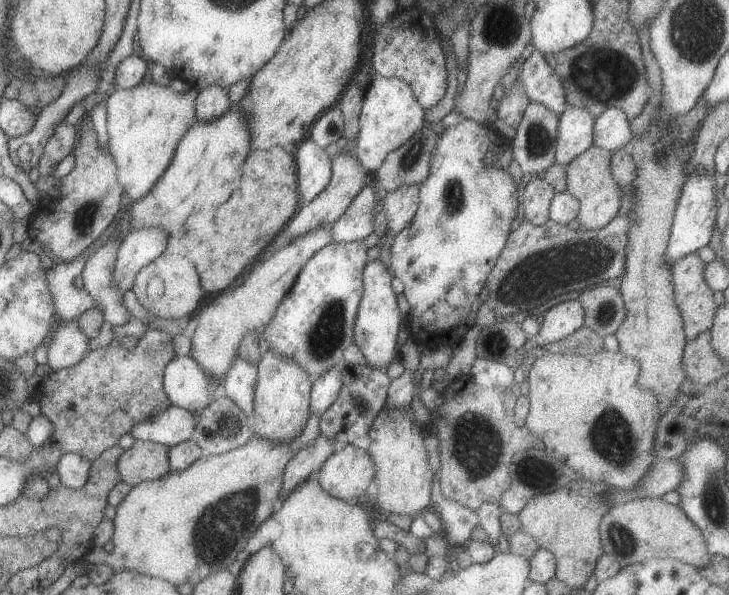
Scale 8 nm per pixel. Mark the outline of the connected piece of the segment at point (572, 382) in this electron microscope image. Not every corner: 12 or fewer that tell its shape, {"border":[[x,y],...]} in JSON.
{"border":[[538,351],[525,426],[636,489],[663,415],[640,364]]}

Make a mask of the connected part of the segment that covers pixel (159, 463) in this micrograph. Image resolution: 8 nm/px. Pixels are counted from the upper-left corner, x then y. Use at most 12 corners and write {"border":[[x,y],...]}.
{"border":[[134,440],[117,467],[130,486],[171,472],[169,446]]}

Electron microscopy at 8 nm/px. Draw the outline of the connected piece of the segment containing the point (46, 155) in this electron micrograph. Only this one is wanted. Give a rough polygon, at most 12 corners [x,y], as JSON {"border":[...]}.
{"border":[[66,120],[40,156],[40,177],[52,177],[54,168],[74,151],[75,126]]}

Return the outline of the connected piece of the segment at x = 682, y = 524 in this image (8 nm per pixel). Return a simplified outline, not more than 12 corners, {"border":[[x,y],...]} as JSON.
{"border":[[663,497],[614,505],[599,531],[622,568],[651,557],[710,566],[702,531]]}

